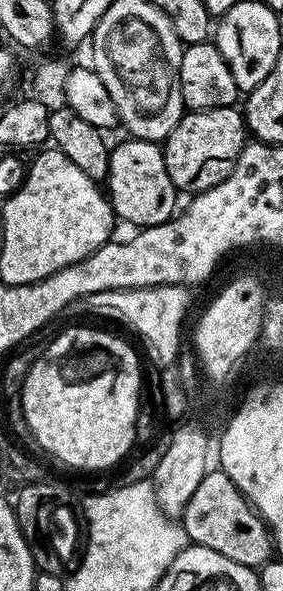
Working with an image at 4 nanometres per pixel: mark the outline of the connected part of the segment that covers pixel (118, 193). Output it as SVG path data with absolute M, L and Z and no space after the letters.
M134 137L124 140L124 143L119 143L116 147L114 144L110 148L105 194L111 201L111 210L122 222L124 219L125 222L132 223L132 228L135 229L166 223L177 211L177 189L165 169L162 146Z

